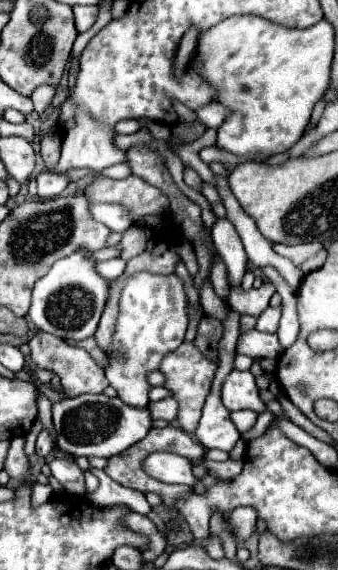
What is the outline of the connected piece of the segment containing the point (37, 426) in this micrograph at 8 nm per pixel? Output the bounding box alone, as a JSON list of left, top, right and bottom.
[25,417,42,456]

